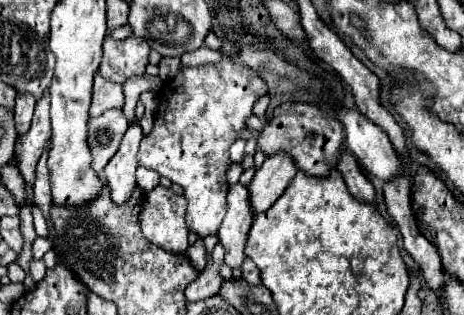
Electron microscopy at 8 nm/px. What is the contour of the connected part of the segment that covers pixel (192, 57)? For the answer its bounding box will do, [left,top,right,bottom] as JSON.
[180,47,220,65]

